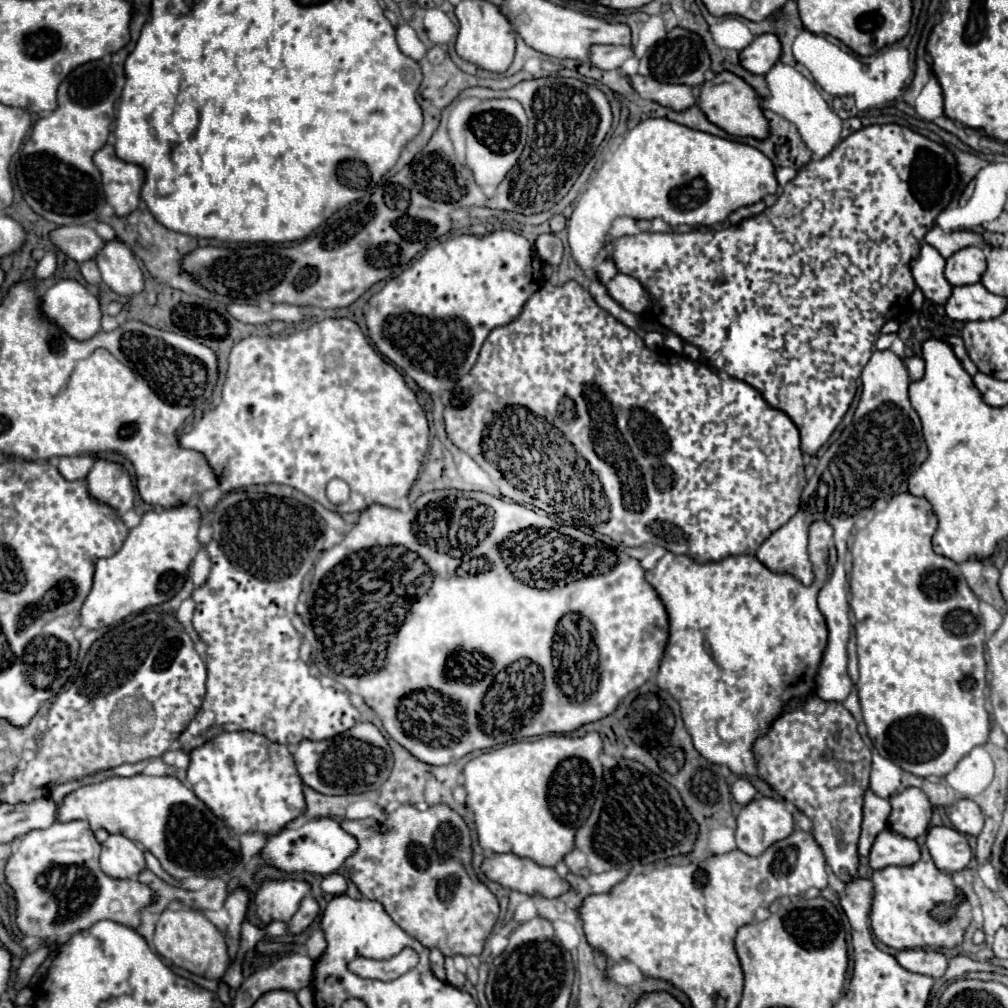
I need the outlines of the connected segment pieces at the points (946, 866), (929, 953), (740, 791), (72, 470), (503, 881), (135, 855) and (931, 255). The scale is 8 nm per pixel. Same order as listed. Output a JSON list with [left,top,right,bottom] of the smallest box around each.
[[926,826,972,874],[896,950,948,978],[732,778,756,804],[58,456,94,480],[480,852,570,898],[100,834,144,878],[912,244,952,304]]

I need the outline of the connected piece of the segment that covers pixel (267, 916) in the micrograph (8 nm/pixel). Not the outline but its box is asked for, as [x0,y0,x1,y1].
[254,880,310,924]

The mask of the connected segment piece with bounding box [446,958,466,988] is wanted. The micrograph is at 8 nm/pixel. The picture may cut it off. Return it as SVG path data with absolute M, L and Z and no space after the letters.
M446 958L446 974L448 974L448 976L446 976L446 980L448 980L450 984L458 986L458 988L460 988L460 986L466 982L466 976L454 968L452 958Z

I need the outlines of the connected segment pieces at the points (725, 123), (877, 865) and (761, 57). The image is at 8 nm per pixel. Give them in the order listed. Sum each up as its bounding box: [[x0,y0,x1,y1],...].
[[698,72,770,140],[870,828,920,870],[740,34,782,74]]

